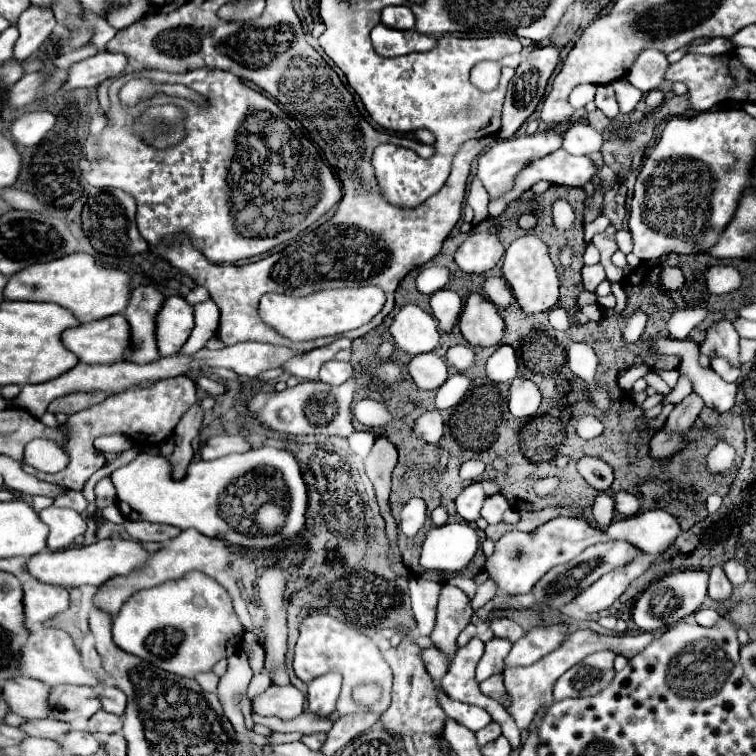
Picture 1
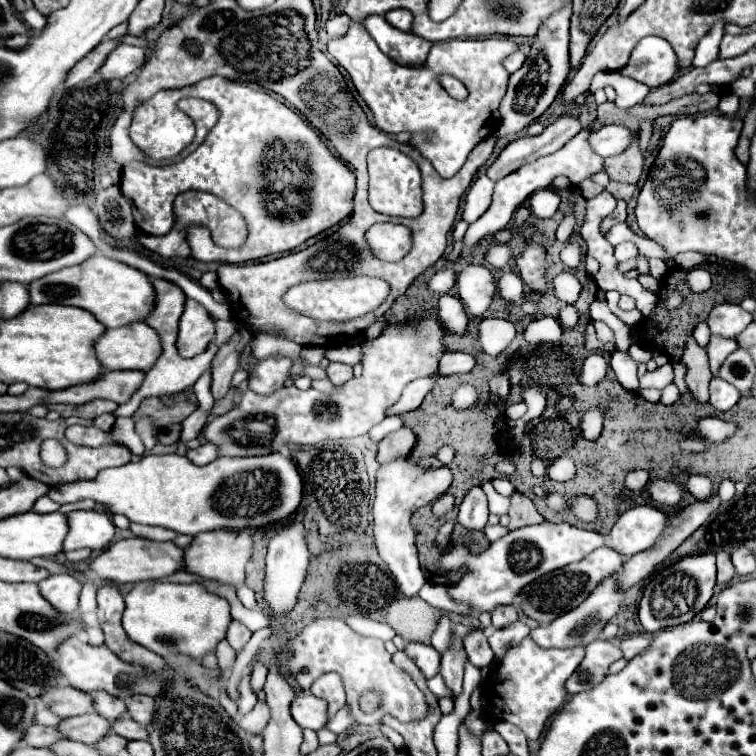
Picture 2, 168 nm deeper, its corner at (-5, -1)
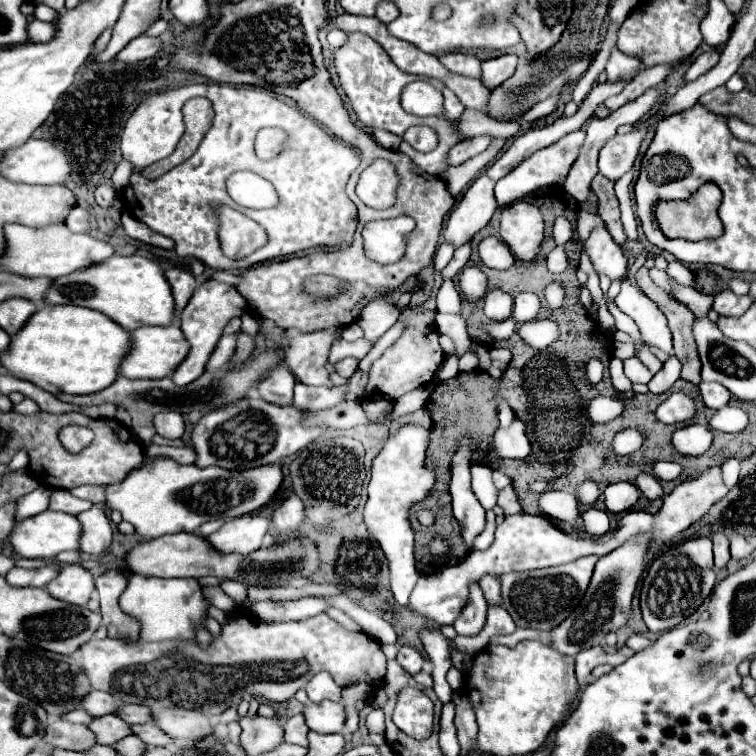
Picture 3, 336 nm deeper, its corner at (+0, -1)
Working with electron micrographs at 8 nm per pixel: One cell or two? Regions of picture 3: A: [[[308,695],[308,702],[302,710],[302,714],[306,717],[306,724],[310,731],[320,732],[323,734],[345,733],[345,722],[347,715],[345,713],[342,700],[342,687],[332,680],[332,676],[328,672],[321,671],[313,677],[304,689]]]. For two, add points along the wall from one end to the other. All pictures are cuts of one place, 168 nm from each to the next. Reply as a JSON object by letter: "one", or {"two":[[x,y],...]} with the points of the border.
{"A":{"two":[[340,701],[323,699],[318,702],[308,702]]}}

